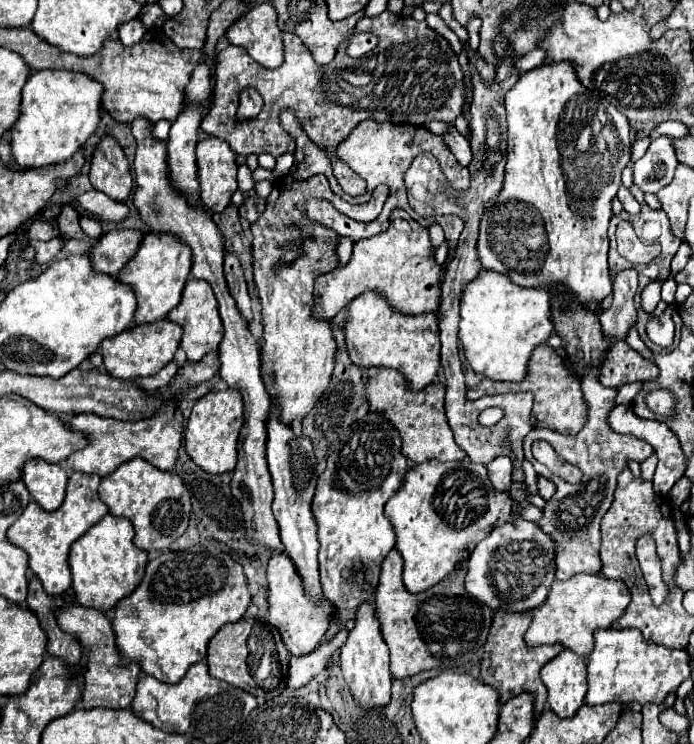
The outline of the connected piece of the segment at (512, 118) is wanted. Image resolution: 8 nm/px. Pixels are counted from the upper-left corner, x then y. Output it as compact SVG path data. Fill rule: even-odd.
M555 63L555 65L543 65L533 69L531 73L523 73L523 77L517 79L517 83L509 89L505 97L505 109L507 109L507 125L509 125L509 155L507 155L507 165L505 165L505 183L501 193L497 195L497 203L507 203L507 201L527 201L531 207L537 211L509 211L507 207L491 207L491 211L485 213L487 221L479 223L479 239L477 239L477 257L483 269L487 271L497 271L505 277L511 279L511 283L519 287L541 287L541 289L555 289L559 293L565 293L563 299L563 309L569 305L599 305L603 297L609 297L611 293L611 279L609 279L609 269L607 269L607 249L609 249L609 239L607 239L607 227L609 219L613 217L611 213L611 201L617 197L617 191L621 187L621 173L631 161L631 139L629 139L629 119L617 111L611 103L599 101L599 99L587 99L587 89L579 85L579 79L575 77L575 69L567 63Z

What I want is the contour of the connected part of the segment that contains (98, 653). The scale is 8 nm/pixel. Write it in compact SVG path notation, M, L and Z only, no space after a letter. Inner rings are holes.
M69 607L69 609L57 609L55 611L57 623L65 633L71 633L83 651L83 659L85 659L85 671L83 671L83 707L85 709L95 709L95 707L103 707L103 709L127 709L129 703L133 701L135 695L135 685L137 685L137 677L139 677L139 665L131 663L127 667L121 667L121 657L117 653L115 647L115 635L111 629L109 619L95 611L95 609L87 609L87 607Z

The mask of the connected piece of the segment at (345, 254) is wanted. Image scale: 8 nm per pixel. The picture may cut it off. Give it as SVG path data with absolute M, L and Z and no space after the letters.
M340 237L337 241L337 255L339 259L339 267L346 265L352 254L354 242L348 237Z

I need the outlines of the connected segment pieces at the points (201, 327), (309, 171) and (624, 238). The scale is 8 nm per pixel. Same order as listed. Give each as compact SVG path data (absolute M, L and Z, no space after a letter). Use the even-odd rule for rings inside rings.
M189 279L181 293L179 305L167 315L167 319L175 319L183 329L183 337L181 337L179 345L185 351L187 361L199 361L203 355L217 351L217 347L223 339L223 325L221 325L221 317L217 313L217 301L215 301L213 289L211 289L211 285L207 285L207 281Z
M301 129L293 131L293 137L297 141L297 149L295 149L295 171L291 169L291 177L295 177L297 181L305 181L317 173L325 173L329 177L331 189L333 191L341 191L335 175L333 175L333 167L331 167L331 157L327 155L327 151L323 151L319 145L311 143L311 139L307 135L303 135Z
M619 221L617 245L619 245L621 257L625 257L627 261L637 263L637 265L645 265L660 254L660 252L657 252L657 247L653 249L651 245L641 243L633 227L629 227L627 221Z

